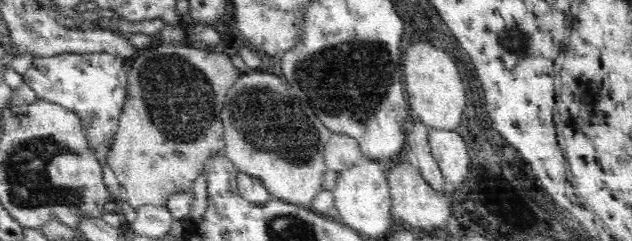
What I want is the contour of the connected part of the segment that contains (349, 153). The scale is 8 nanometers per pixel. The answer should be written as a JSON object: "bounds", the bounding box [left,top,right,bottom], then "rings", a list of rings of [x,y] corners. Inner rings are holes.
{"bounds":[325,133,365,171],"rings":[[[332,133],[325,148],[325,160],[328,169],[344,171],[365,158],[359,142],[349,136]]]}

